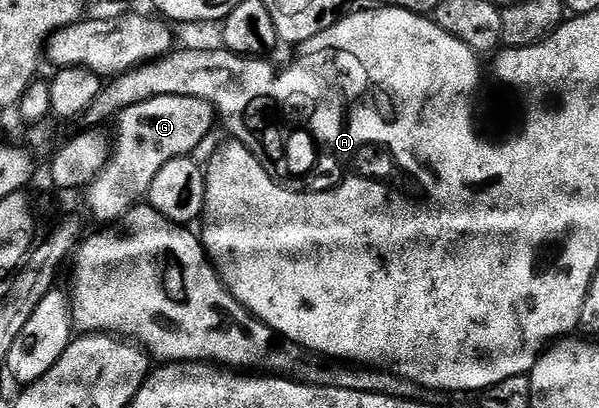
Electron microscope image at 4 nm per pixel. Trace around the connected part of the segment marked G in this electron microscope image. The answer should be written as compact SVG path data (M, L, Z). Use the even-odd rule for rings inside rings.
M158 96L145 102L138 102L126 107L118 115L120 123L116 126L116 138L111 147L108 162L96 174L96 178L86 187L88 194L88 210L92 218L100 224L115 224L147 195L150 184L154 184L154 176L162 172L166 164L175 158L186 158L195 155L196 149L208 138L214 123L212 105L206 100L198 100L190 96Z

